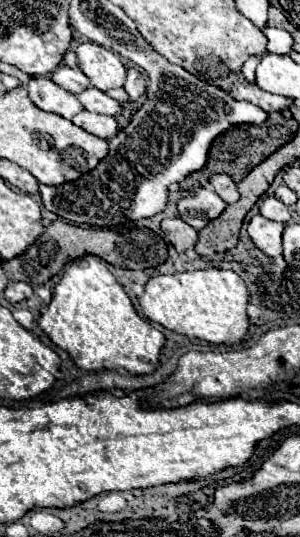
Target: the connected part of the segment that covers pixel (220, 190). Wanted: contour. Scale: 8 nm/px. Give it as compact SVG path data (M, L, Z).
M215 174L209 178L213 190L227 202L227 204L233 204L235 200L239 200L239 190L237 190L237 184L227 176L227 174Z

